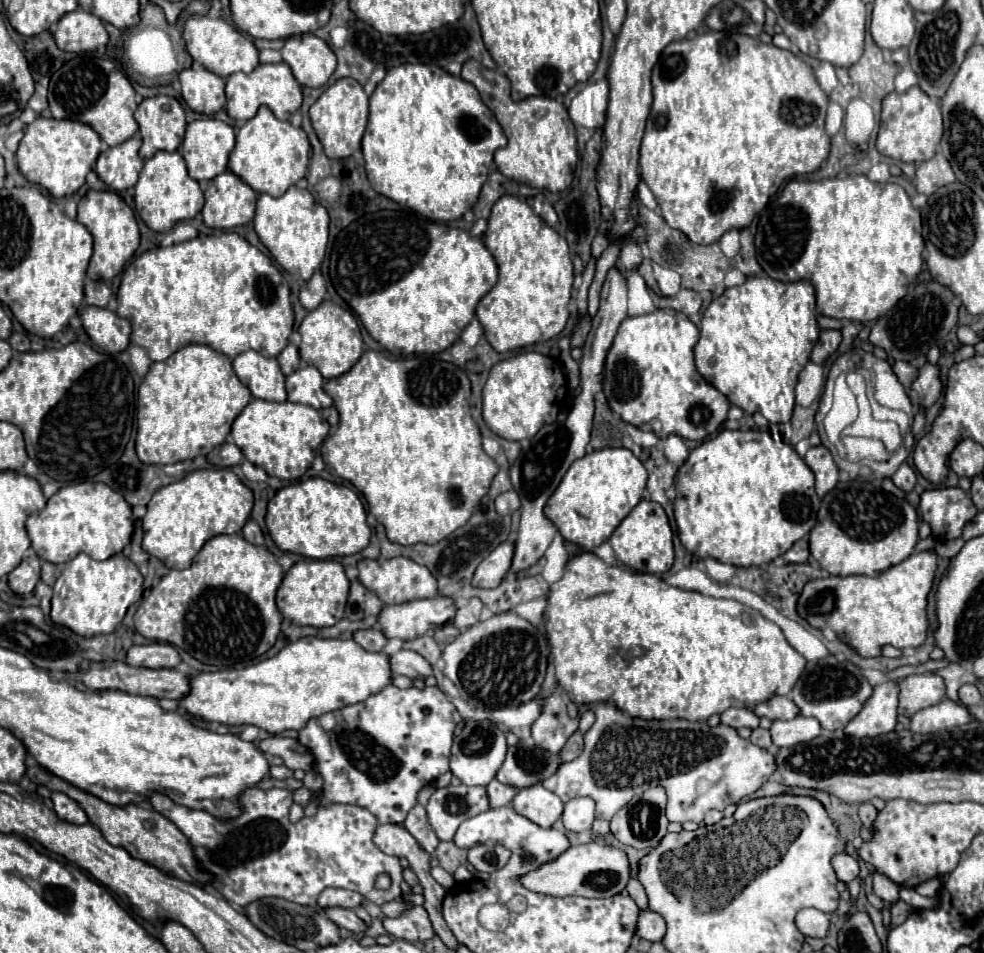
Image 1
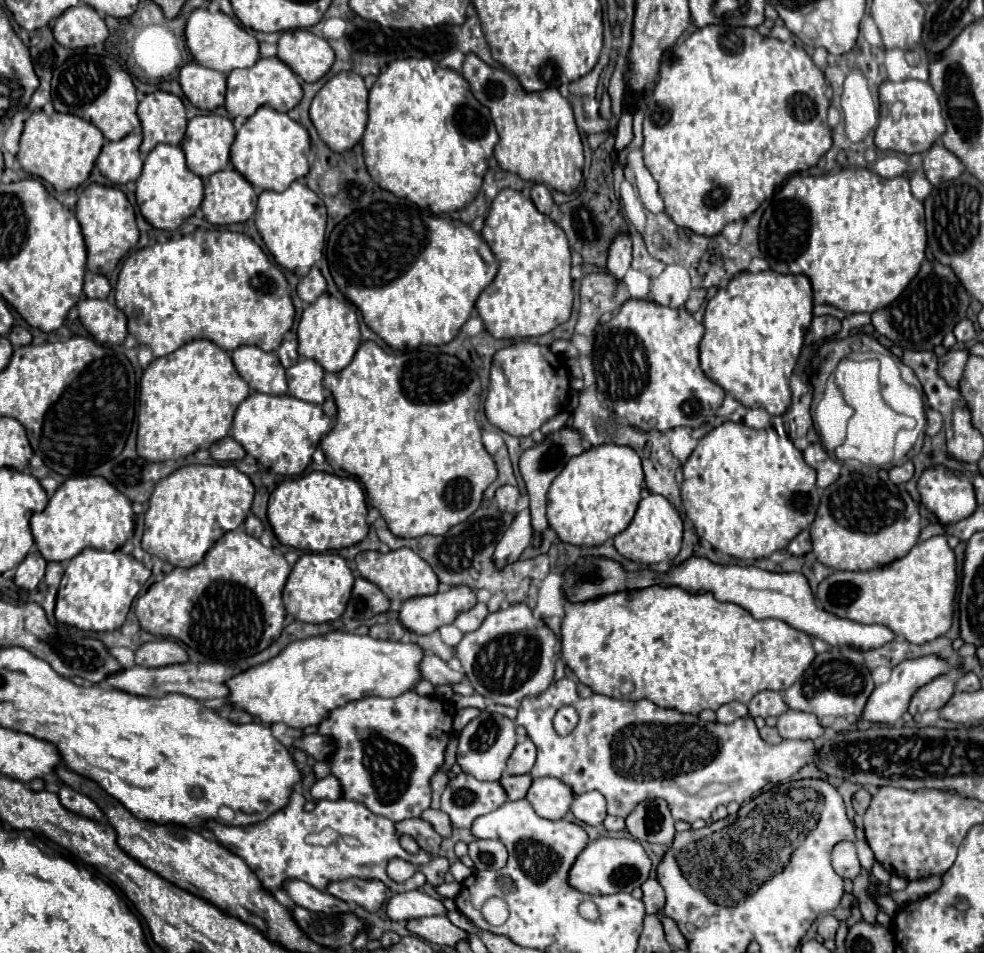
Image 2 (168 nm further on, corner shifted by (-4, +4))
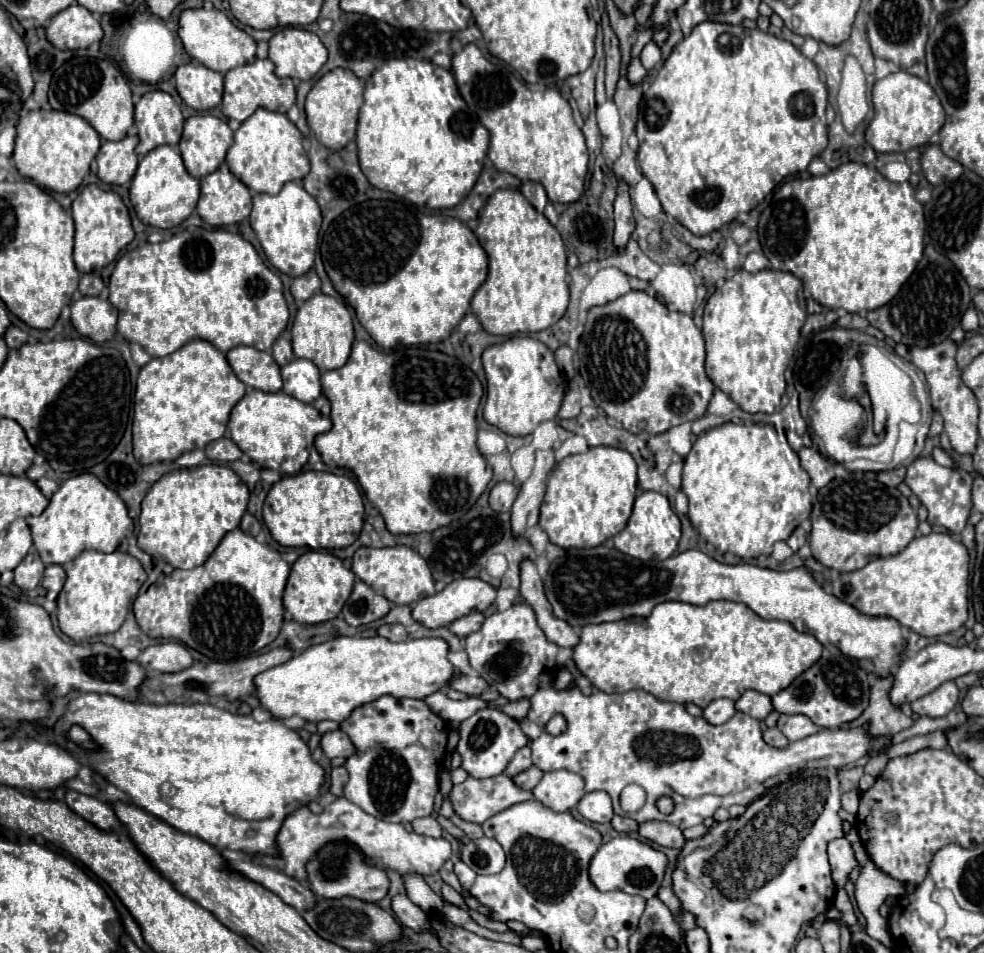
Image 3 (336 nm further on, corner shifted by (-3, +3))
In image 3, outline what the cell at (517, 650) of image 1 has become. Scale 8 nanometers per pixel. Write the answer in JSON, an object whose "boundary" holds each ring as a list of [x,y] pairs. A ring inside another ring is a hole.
{"boundary":[[[526,602],[488,616],[478,632],[464,638],[464,644],[470,656],[470,666],[508,700],[532,697],[539,688],[540,674],[549,678],[552,674],[553,680],[557,673],[558,646],[546,640]]]}

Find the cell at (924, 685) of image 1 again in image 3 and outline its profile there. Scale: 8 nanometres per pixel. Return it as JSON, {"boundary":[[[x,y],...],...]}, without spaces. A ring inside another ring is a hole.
{"boundary":[[[944,682],[934,692],[914,700],[912,712],[918,716],[930,716],[930,718],[942,718],[948,716],[958,702],[958,686],[954,682]]]}

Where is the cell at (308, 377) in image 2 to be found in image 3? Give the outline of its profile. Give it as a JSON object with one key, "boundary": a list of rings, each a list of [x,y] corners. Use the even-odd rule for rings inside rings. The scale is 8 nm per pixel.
{"boundary":[[[296,358],[282,366],[282,390],[300,402],[314,402],[322,394],[320,370],[304,358]]]}

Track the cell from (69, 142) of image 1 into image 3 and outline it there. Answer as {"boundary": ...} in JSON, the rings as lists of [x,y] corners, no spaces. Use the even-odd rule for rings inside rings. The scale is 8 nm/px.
{"boundary":[[[58,110],[28,112],[18,120],[16,132],[18,134],[12,158],[18,172],[52,192],[76,190],[84,176],[90,172],[90,164],[100,148],[98,132],[84,118]]]}

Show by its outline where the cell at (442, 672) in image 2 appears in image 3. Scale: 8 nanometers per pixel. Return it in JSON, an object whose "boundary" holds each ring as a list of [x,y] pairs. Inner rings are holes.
{"boundary":[[[462,674],[456,680],[452,680],[450,688],[464,692],[468,696],[480,696],[488,690],[488,682],[480,674]]]}

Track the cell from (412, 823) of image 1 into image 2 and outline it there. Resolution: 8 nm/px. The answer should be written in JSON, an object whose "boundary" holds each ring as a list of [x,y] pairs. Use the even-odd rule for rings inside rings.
{"boundary":[[[425,809],[421,813],[421,819],[425,819],[441,837],[449,837],[451,835],[451,821],[443,811],[437,809]]]}

